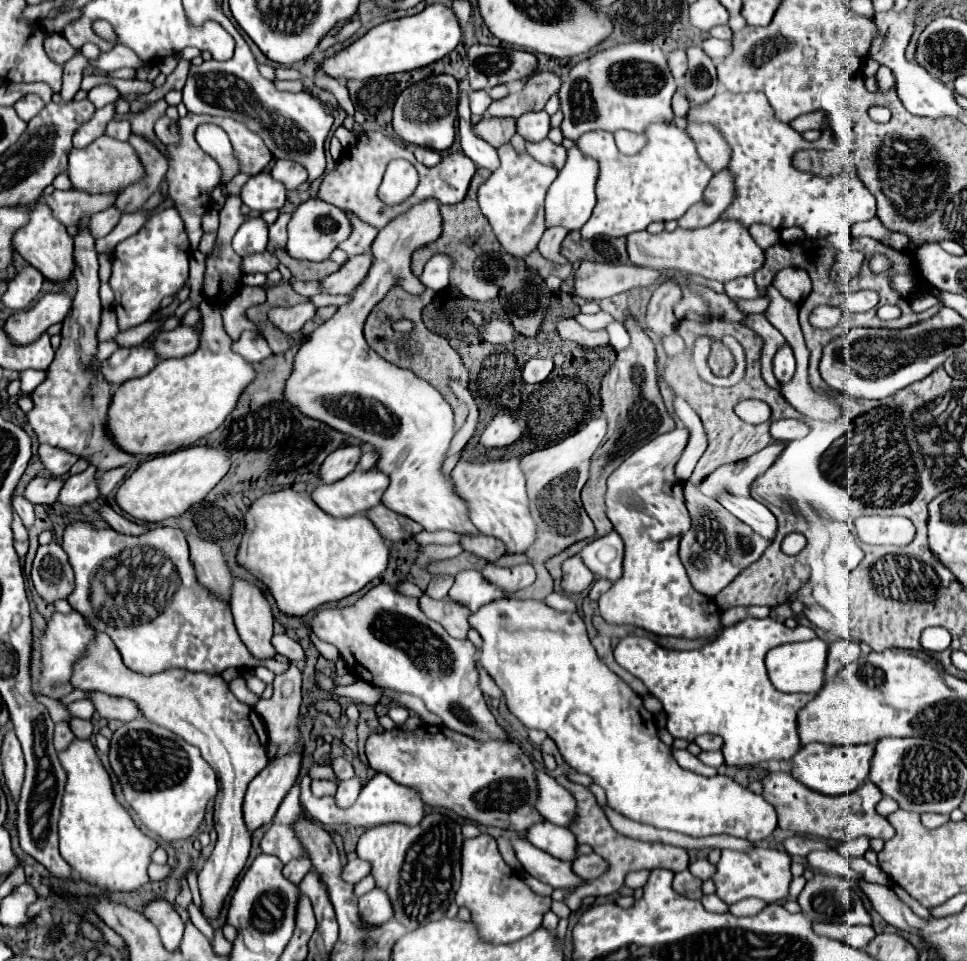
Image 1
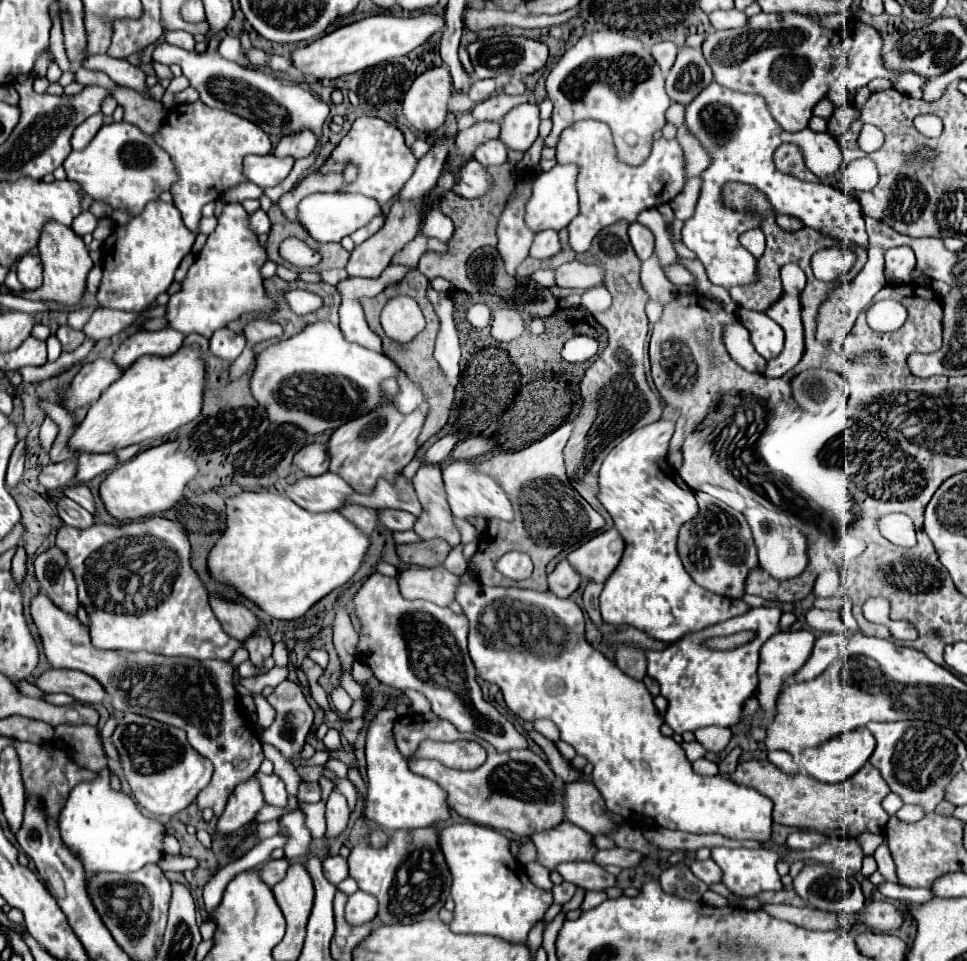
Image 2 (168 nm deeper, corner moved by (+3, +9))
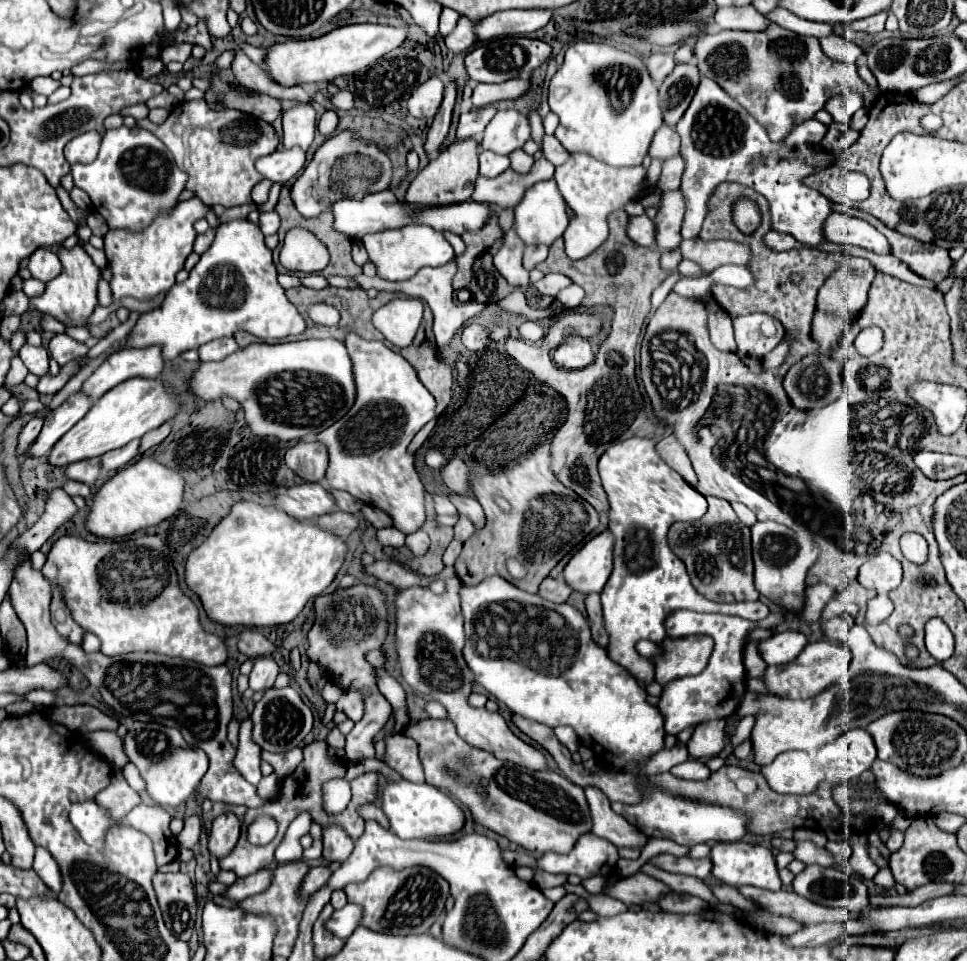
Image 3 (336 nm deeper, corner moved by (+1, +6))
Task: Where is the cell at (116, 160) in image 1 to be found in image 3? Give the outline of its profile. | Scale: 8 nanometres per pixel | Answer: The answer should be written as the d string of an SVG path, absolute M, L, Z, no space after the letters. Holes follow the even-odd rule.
M139 126L107 130L97 158L91 164L73 164L71 174L75 186L89 194L93 210L107 220L109 228L129 228L135 232L147 228L161 210L171 210L187 182L187 174L175 166L167 146Z

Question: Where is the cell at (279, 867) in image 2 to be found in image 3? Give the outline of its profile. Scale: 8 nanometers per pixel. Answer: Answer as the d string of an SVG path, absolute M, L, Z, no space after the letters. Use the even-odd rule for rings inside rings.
M269 866L269 868L263 868L255 874L251 874L251 876L247 876L247 878L237 878L237 882L227 888L225 896L239 902L243 898L249 898L253 894L259 894L259 892L267 890L271 880L273 880L273 868Z

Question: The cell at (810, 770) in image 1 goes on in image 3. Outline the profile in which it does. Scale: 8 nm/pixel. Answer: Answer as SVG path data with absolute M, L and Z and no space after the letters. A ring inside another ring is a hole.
M853 728L815 752L815 764L825 772L829 782L853 782L877 758L873 738L863 728Z

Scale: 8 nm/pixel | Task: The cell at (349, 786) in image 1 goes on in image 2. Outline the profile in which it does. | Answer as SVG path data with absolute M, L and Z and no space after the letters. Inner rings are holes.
M333 789L327 801L327 833L325 837L339 837L345 829L347 829L347 821L349 821L349 807L347 801L343 797L343 793L339 789Z

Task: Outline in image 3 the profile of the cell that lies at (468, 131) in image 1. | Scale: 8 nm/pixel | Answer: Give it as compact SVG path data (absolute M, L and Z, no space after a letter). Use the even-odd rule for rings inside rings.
M483 150L479 156L479 164L481 164L479 174L493 178L509 168L509 156L501 156L501 154L495 154L491 150Z

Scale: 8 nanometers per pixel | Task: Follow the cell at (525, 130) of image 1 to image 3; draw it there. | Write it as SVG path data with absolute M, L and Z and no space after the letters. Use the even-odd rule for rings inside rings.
M499 110L481 136L481 148L497 154L511 154L513 150L523 148L529 138L531 128L527 116L517 110Z

